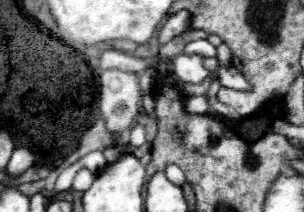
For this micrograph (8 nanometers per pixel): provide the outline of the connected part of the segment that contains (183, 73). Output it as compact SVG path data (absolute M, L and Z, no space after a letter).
M180 54L172 60L174 72L180 78L180 82L202 82L208 76L208 70L204 68L204 56L200 54Z

